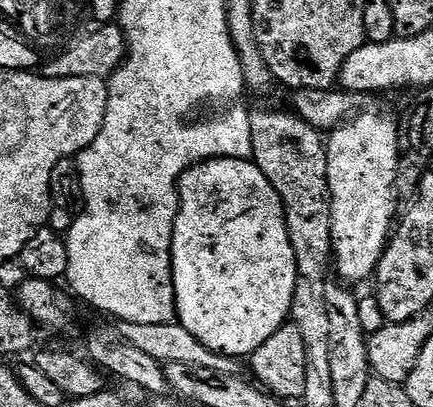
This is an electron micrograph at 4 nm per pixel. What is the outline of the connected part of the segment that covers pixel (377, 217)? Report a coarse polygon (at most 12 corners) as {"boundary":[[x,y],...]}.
{"boundary":[[360,111],[325,140],[332,263],[377,272],[396,223],[398,125]]}

